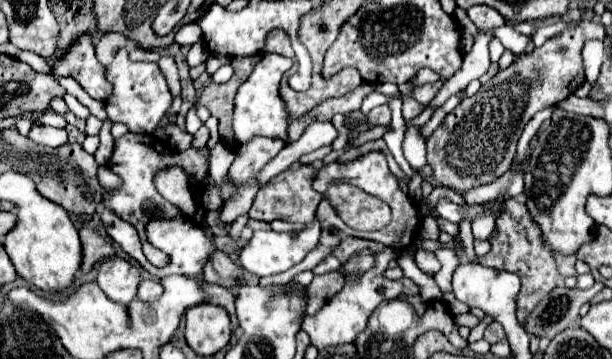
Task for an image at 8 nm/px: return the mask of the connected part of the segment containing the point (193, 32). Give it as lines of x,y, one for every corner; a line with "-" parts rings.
196,22
186,24
176,32
176,44
180,44
180,46
192,46
198,40
202,40
202,30

